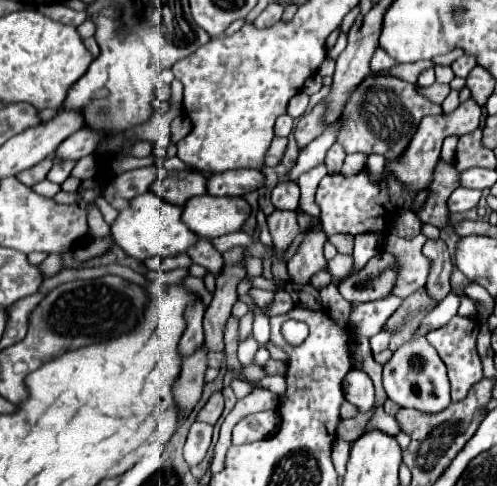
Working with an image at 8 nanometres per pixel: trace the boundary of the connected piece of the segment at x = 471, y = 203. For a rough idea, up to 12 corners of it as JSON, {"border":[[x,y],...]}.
{"border":[[457,187],[449,197],[451,213],[477,207],[481,191]]}

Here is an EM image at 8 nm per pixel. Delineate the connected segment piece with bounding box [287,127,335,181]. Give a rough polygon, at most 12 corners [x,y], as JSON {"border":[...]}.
{"border":[[335,127],[300,150],[297,165],[287,175],[299,175],[323,163],[335,143]]}

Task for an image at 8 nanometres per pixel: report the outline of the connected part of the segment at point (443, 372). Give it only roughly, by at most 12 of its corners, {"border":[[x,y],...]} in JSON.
{"border":[[425,337],[383,365],[397,405],[425,413],[451,403],[447,367]]}

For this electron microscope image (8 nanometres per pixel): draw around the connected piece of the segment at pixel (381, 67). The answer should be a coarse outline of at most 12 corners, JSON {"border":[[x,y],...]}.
{"border":[[377,49],[369,65],[371,71],[385,71],[395,65],[385,51]]}

